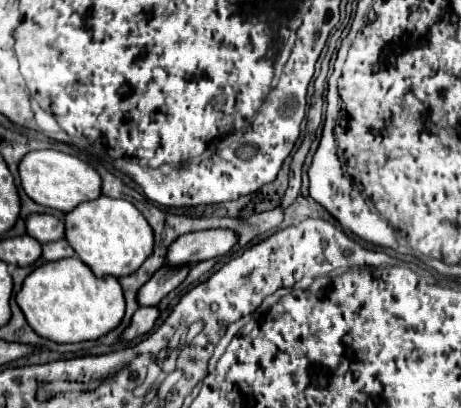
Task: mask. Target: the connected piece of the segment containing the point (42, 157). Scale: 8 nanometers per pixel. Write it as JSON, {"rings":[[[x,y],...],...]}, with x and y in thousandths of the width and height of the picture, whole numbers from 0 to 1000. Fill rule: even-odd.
{"rings":[[[117,365],[65,370],[65,375],[56,375],[56,385],[48,385],[39,414],[43,414],[39,419],[43,453],[48,453],[52,473],[82,502],[148,522],[169,498],[217,483],[217,429],[204,419],[200,404],[191,404],[187,395],[174,395],[161,380],[130,375]]]}

